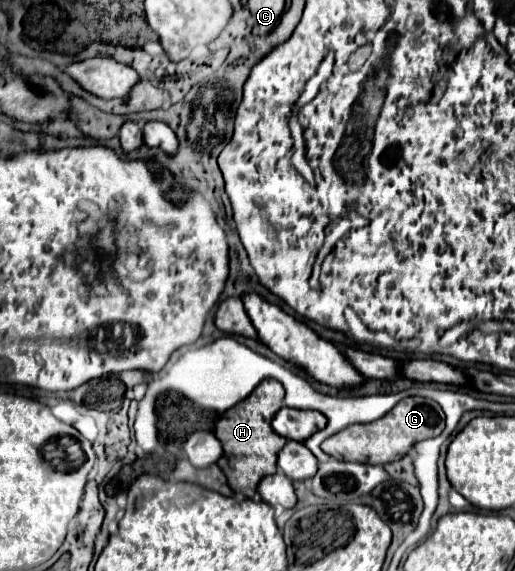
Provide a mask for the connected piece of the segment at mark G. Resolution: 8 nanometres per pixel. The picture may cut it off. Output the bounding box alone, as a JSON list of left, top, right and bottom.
[322,398,444,464]

